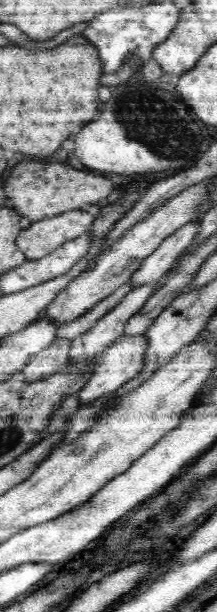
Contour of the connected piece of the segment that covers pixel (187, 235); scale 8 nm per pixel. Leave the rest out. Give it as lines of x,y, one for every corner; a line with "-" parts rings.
187,222
187,224
167,236
161,244
143,260
141,267
133,274
130,279
132,288
139,288
145,284
157,283
163,280
180,254
191,246
194,236
200,227
200,222

